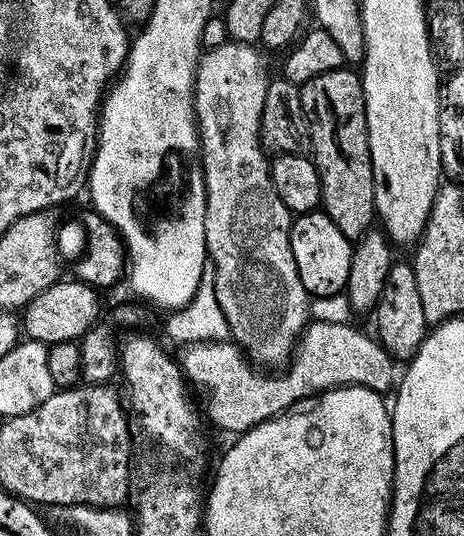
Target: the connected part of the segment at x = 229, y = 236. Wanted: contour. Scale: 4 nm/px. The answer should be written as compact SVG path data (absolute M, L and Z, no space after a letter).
M227 40L220 48L205 51L196 62L194 117L198 119L200 161L206 185L204 236L208 260L215 266L216 300L224 320L228 320L230 338L241 346L251 363L262 368L282 368L289 363L298 339L311 321L312 298L306 293L304 280L300 280L296 256L292 254L292 215L284 200L276 196L270 175L271 159L260 137L268 77L265 60L254 50L257 49L253 45Z

